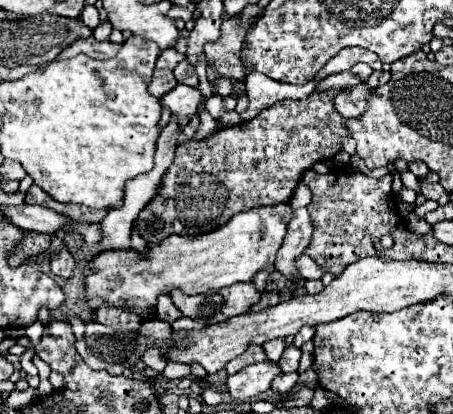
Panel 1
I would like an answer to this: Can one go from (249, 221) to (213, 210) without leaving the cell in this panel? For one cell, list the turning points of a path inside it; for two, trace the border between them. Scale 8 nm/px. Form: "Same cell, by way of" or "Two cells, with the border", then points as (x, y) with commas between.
Two cells, with the border (200, 235), (217, 230), (221, 225), (228, 223), (229, 219), (232, 219), (233, 215), (237, 215), (237, 213), (252, 211), (259, 207), (272, 206)

